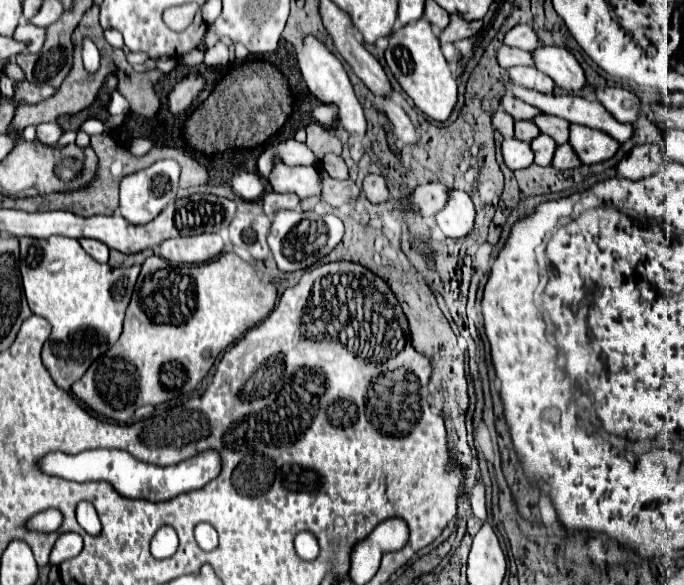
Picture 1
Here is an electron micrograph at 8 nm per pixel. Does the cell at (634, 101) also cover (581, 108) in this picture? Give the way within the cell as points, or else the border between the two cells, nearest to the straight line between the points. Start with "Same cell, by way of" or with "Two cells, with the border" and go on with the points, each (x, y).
Two cells, with the border (593, 97), (598, 99), (603, 104), (603, 107), (609, 110), (612, 116), (616, 117), (616, 120), (634, 123)

